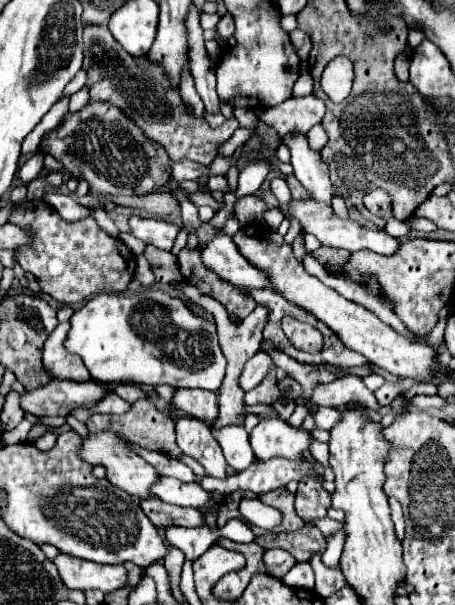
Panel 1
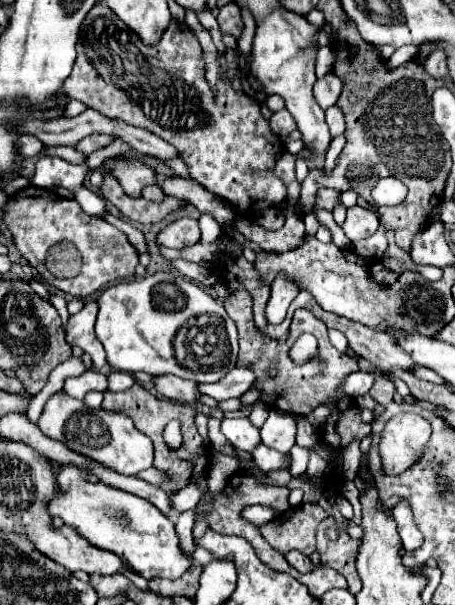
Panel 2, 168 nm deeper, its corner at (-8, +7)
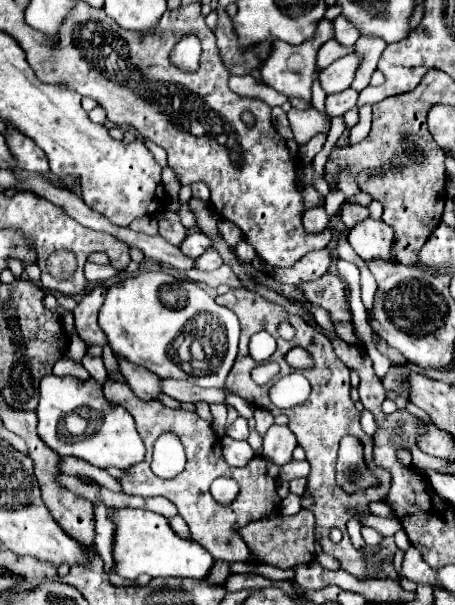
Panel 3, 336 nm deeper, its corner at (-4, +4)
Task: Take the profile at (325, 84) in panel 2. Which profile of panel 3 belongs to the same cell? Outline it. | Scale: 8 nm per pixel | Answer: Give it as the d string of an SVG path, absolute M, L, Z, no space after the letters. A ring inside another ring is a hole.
M354 54L342 56L342 58L338 58L336 62L332 62L328 68L324 68L324 70L320 72L322 90L324 90L326 94L338 94L338 92L350 88L358 64L360 64L360 60L358 60L358 56L354 56Z

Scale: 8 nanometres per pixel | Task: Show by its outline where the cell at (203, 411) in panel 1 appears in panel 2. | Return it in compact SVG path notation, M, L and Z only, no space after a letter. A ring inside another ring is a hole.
M158 375L152 379L154 389L172 401L180 401L180 403L196 403L196 397L200 393L196 393L196 383L194 381L184 381L178 379L176 375Z

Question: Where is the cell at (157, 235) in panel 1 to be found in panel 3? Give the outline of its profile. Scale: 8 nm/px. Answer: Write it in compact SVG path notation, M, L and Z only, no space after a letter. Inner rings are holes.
M192 232L192 234L188 234L188 236L182 240L180 250L182 250L186 256L196 258L196 256L200 256L208 246L212 246L212 242L210 242L210 238L208 238L206 234L202 234L202 232Z

